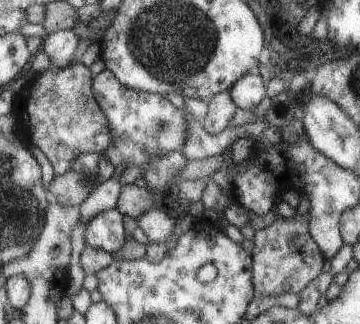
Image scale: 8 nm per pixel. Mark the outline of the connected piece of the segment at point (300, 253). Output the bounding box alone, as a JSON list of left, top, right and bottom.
[252,213,325,296]

